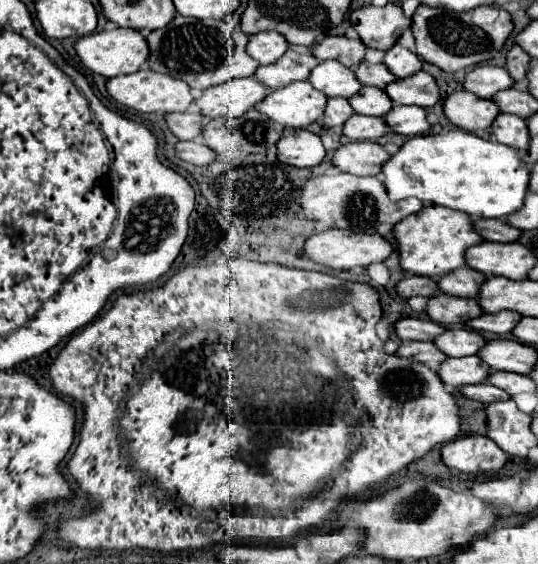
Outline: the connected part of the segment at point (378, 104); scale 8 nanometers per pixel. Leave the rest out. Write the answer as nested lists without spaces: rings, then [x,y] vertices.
[[[364,86],[354,98],[350,98],[354,112],[368,114],[368,116],[384,116],[392,108],[392,100],[384,90],[374,86]]]

